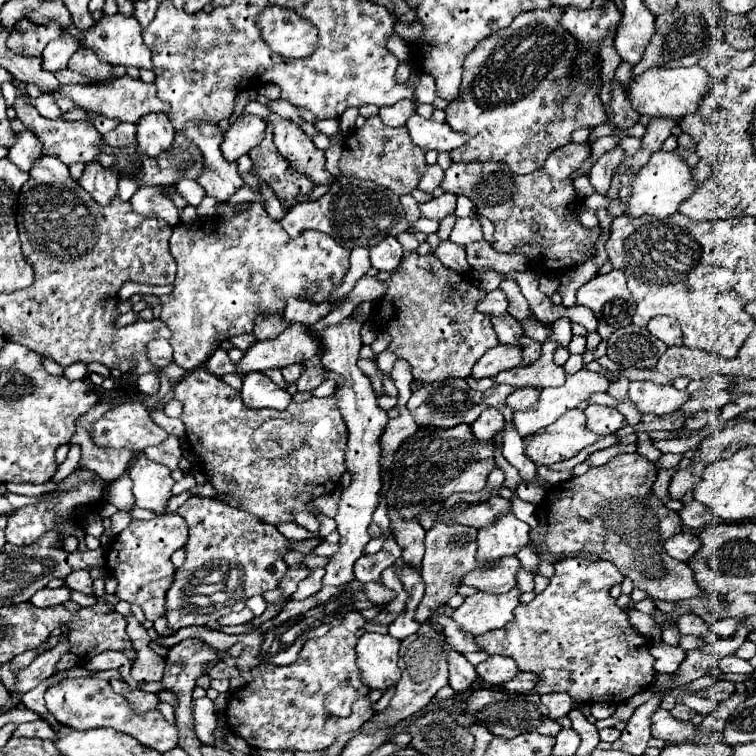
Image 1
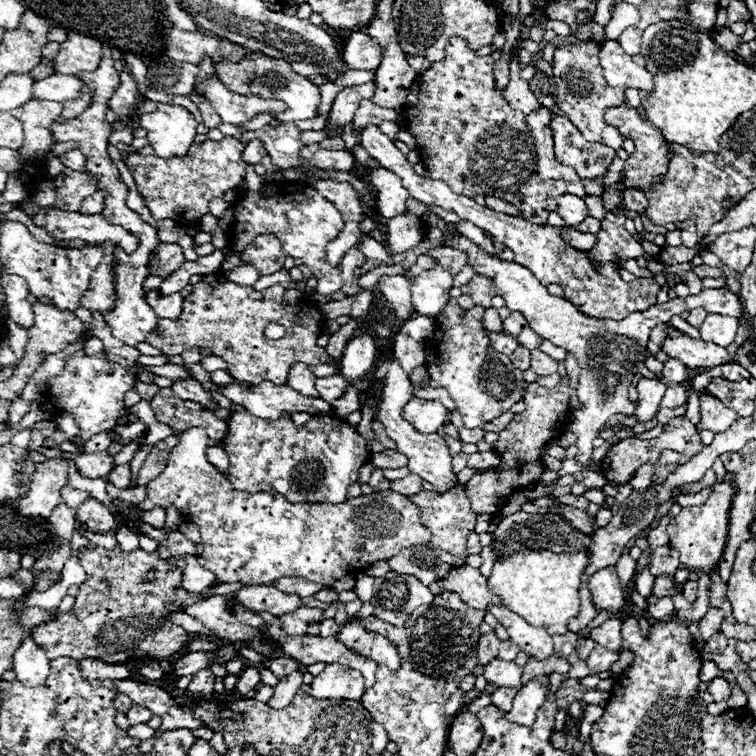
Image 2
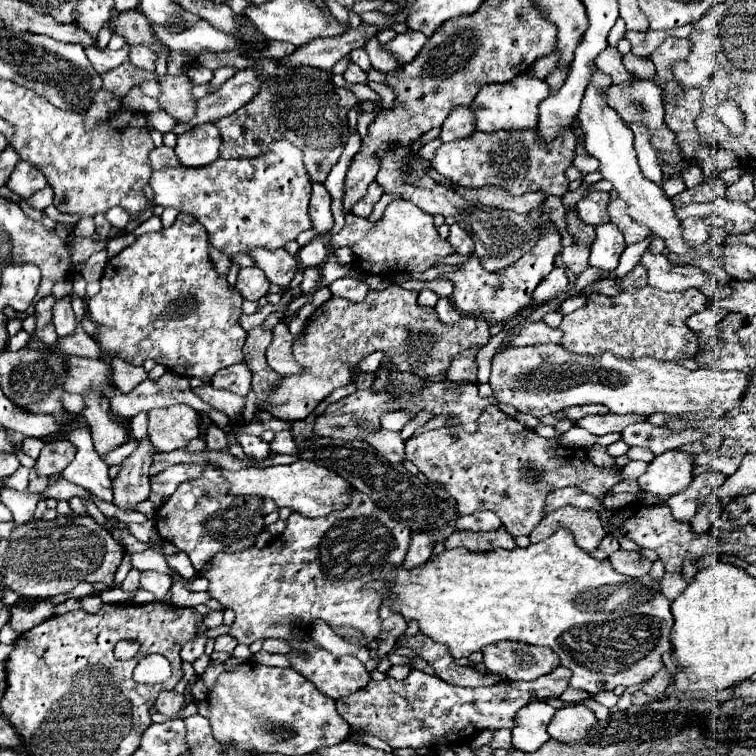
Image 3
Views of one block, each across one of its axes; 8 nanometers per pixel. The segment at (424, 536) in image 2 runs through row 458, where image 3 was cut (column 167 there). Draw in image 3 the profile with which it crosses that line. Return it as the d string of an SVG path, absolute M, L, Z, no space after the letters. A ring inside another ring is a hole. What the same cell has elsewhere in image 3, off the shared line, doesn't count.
M288 140L272 142L268 152L250 160L222 160L218 158L214 164L204 168L162 168L152 172L150 186L154 190L154 202L160 206L172 206L178 212L188 212L198 218L198 222L208 230L210 242L216 250L226 256L248 254L254 248L268 248L278 250L286 242L296 240L302 230L308 230L310 216L308 216L308 200L312 194L312 178L304 168L302 152L290 144Z

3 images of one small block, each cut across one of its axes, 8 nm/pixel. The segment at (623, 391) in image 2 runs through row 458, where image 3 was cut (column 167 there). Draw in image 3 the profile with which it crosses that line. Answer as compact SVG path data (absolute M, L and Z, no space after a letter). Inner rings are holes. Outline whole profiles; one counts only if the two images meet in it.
M146 570L146 572L140 572L140 588L148 590L150 594L154 594L154 598L158 602L164 600L166 592L170 590L172 586L172 580L162 574L162 572L156 572L156 570Z

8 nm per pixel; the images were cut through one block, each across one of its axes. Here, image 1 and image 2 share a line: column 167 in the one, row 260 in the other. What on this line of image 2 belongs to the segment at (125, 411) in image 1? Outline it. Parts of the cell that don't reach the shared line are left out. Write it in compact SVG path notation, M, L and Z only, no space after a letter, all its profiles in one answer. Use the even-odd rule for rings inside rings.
M438 260L436 266L416 276L412 282L412 306L418 314L434 316L450 300L448 290L452 288L452 274L448 274Z

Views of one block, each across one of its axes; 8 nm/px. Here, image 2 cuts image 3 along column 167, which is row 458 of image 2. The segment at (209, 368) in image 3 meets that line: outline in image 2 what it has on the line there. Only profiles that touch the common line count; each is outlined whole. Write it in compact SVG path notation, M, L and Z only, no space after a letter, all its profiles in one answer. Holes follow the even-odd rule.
M232 412L228 420L228 438L224 438L224 450L228 454L228 480L242 492L280 492L288 502L344 502L346 490L358 480L358 468L368 462L366 442L348 422L336 416L312 416L304 426L294 426L290 416L276 422L264 422L248 412Z

